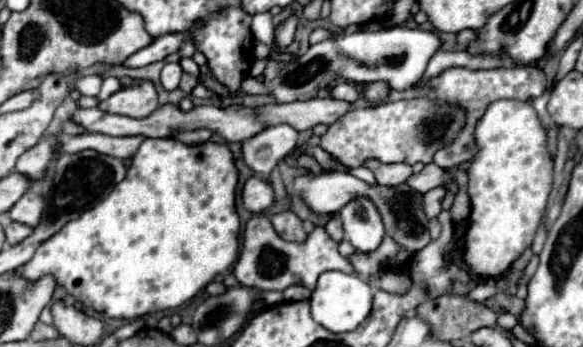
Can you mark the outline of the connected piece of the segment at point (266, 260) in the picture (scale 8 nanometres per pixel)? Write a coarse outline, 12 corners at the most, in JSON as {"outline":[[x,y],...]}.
{"outline":[[269,217],[245,225],[233,275],[241,285],[313,289],[331,269],[355,273],[315,227],[305,243],[277,235]]}

